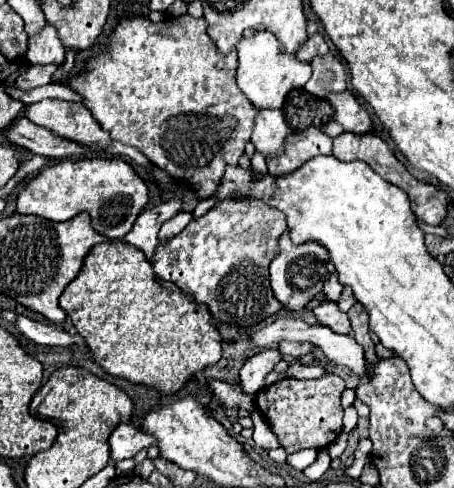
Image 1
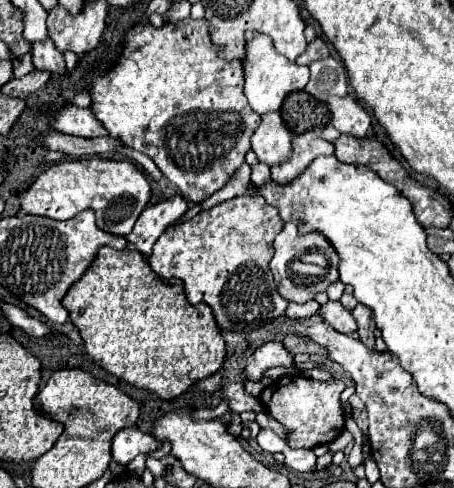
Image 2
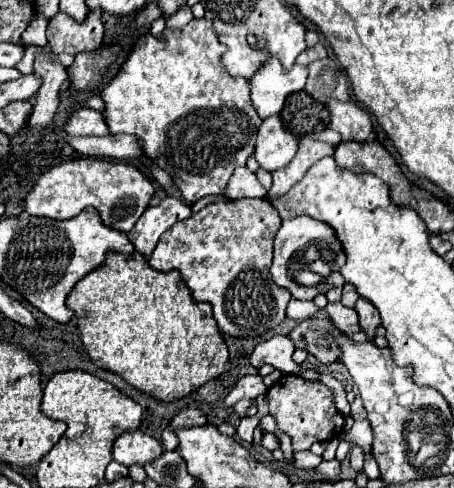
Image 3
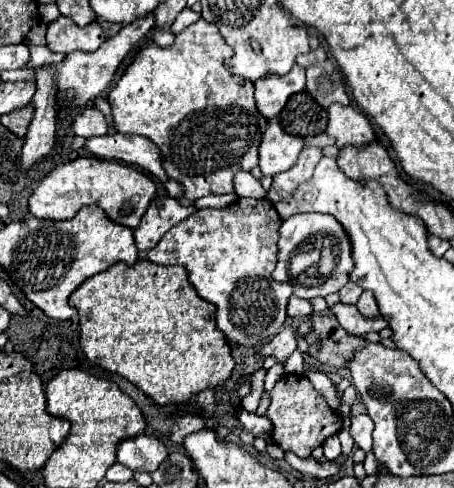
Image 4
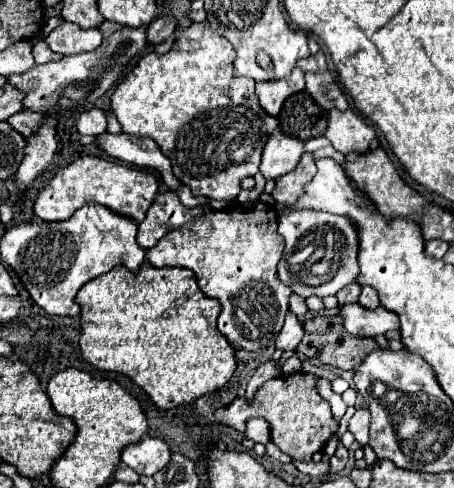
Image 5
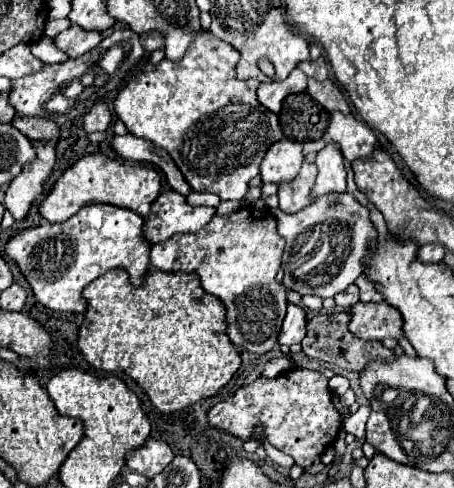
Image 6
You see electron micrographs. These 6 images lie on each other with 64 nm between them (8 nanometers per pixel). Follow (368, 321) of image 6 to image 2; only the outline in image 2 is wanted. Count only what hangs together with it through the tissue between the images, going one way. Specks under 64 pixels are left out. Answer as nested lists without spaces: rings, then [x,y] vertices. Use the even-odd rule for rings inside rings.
[[[328,300],[324,306],[320,306],[320,314],[324,316],[324,320],[326,320],[328,324],[332,324],[334,330],[344,332],[344,334],[356,332],[356,320],[354,320],[352,312],[346,310],[340,302]]]

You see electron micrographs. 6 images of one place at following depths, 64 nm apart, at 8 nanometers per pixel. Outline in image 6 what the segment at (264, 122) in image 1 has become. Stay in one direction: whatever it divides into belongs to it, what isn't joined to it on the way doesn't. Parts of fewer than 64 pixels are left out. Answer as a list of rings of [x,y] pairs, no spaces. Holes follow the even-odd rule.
[[[280,140],[272,144],[272,148],[268,148],[260,164],[260,176],[264,184],[270,182],[280,186],[280,184],[292,182],[298,176],[302,162],[304,162],[302,144],[292,140]]]

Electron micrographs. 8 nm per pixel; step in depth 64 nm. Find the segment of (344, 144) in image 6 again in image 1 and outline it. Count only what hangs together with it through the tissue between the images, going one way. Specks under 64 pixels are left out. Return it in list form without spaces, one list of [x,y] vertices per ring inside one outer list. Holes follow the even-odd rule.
[[[350,90],[340,94],[330,94],[328,102],[334,108],[334,120],[344,128],[344,132],[354,132],[354,134],[370,132],[372,128],[370,114],[356,102]]]

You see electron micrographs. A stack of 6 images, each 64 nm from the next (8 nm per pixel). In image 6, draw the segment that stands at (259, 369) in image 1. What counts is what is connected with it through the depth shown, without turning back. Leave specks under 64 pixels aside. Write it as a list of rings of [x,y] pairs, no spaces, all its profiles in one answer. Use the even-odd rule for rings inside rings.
[[[288,304],[288,312],[284,318],[278,342],[292,346],[296,342],[302,342],[304,336],[306,336],[306,312],[296,304]]]

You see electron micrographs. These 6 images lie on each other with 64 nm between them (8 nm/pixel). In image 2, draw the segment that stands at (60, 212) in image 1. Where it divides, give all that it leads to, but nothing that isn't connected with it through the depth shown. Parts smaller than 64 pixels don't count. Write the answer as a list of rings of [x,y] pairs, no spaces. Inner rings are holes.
[[[86,158],[70,160],[50,166],[36,182],[20,196],[20,206],[26,214],[46,216],[52,220],[68,220],[78,212],[92,208],[96,212],[96,224],[110,234],[126,236],[140,212],[150,202],[150,184],[146,176],[128,160]]]

